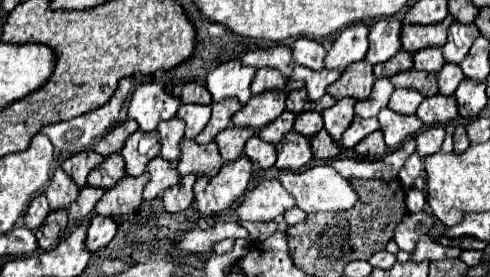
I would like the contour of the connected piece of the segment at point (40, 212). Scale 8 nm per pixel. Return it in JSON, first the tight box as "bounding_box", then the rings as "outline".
{"bounding_box":[24,195,50,231],"outline":[[[36,195],[36,197],[32,199],[32,203],[30,203],[26,215],[24,215],[24,223],[26,223],[26,227],[32,229],[32,231],[38,229],[38,227],[44,223],[44,219],[46,219],[48,213],[50,213],[48,199],[46,199],[44,195]]]}

